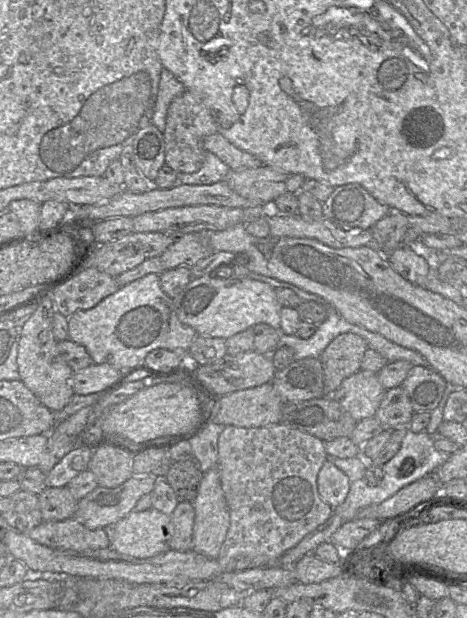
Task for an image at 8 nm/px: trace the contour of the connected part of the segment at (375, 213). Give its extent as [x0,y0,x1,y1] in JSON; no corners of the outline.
[322,184,391,229]

